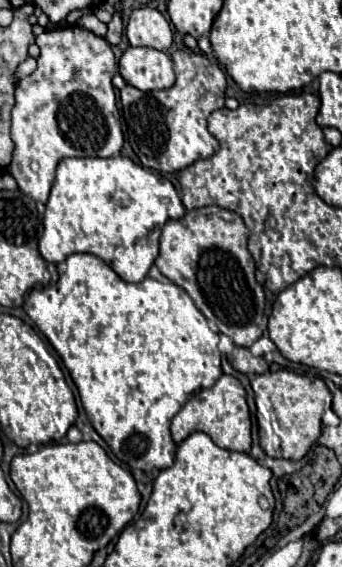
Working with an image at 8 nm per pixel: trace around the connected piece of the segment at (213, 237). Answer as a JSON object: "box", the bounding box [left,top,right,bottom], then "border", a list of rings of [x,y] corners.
{"box":[155,205,265,347],"border":[[[219,205],[187,211],[181,219],[165,223],[161,233],[161,249],[155,259],[159,271],[183,287],[197,309],[237,345],[251,347],[263,335],[265,293],[255,281],[255,263],[247,251],[249,229],[243,219]]]}

